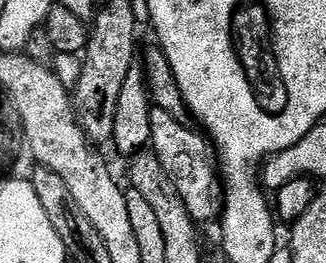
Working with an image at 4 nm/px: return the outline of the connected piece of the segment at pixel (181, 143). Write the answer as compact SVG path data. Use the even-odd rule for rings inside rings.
M158 107L152 109L150 126L150 151L169 174L170 181L174 182L175 189L182 196L186 210L196 224L204 226L211 220L219 221L224 210L224 185L218 175L218 157L213 145L195 127L178 122L171 114L166 114L166 110Z

